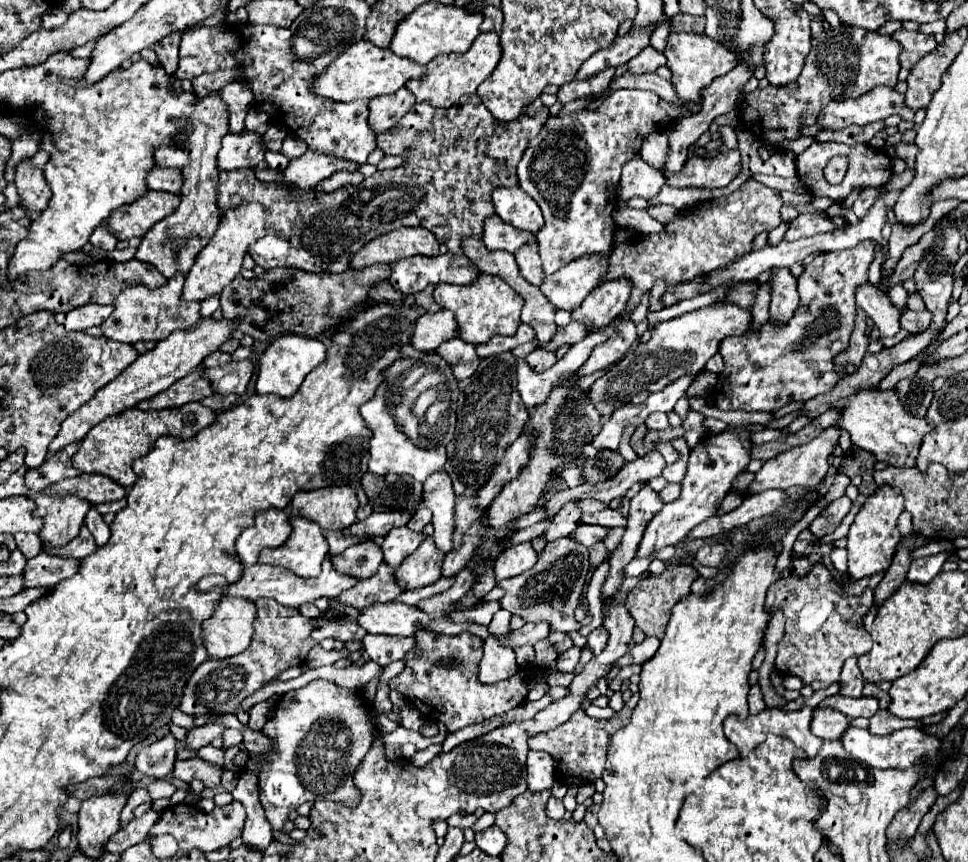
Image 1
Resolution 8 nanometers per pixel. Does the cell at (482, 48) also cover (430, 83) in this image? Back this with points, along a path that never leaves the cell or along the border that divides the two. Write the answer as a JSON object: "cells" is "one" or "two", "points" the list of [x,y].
{"cells":"one","points":[[436,74]]}

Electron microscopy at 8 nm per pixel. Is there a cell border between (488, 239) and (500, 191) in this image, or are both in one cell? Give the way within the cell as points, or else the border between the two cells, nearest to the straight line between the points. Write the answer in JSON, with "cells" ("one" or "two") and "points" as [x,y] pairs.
{"cells":"two","points":[[495,214],[503,222],[507,222],[508,225],[519,230],[526,230],[535,235]]}

